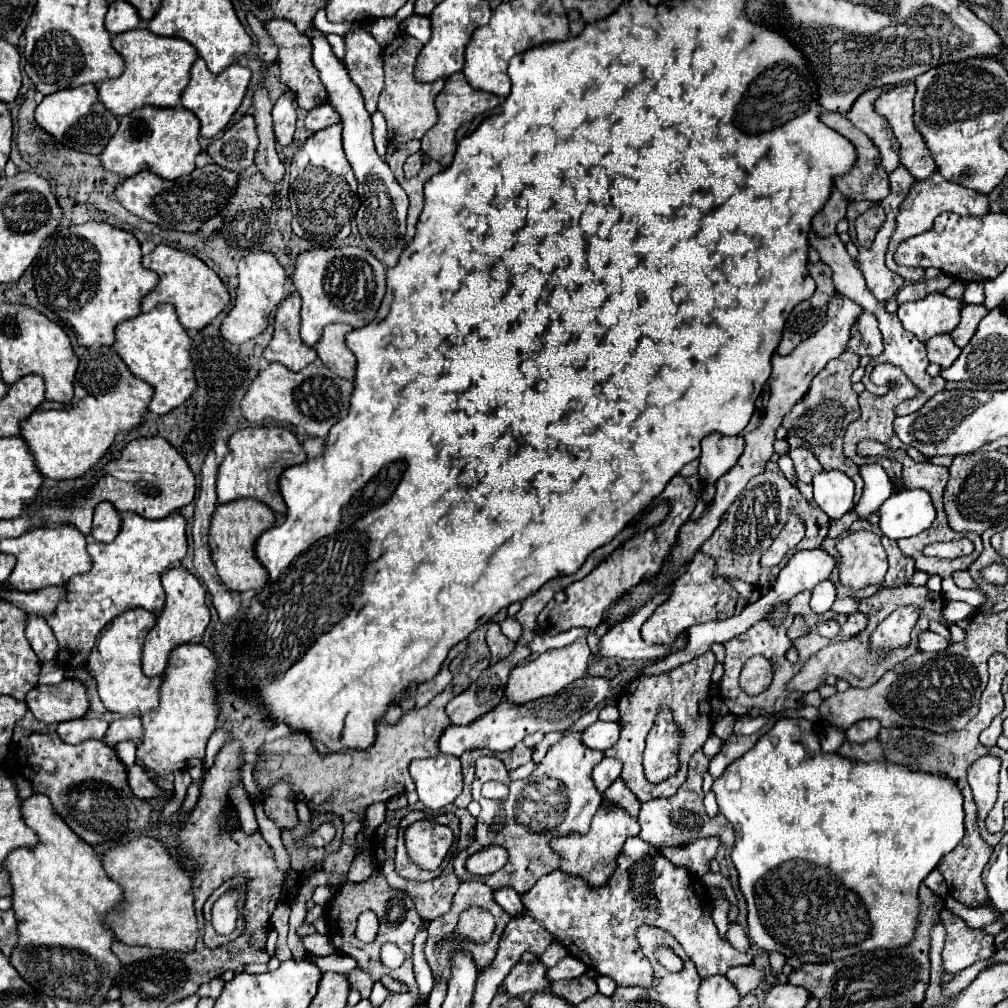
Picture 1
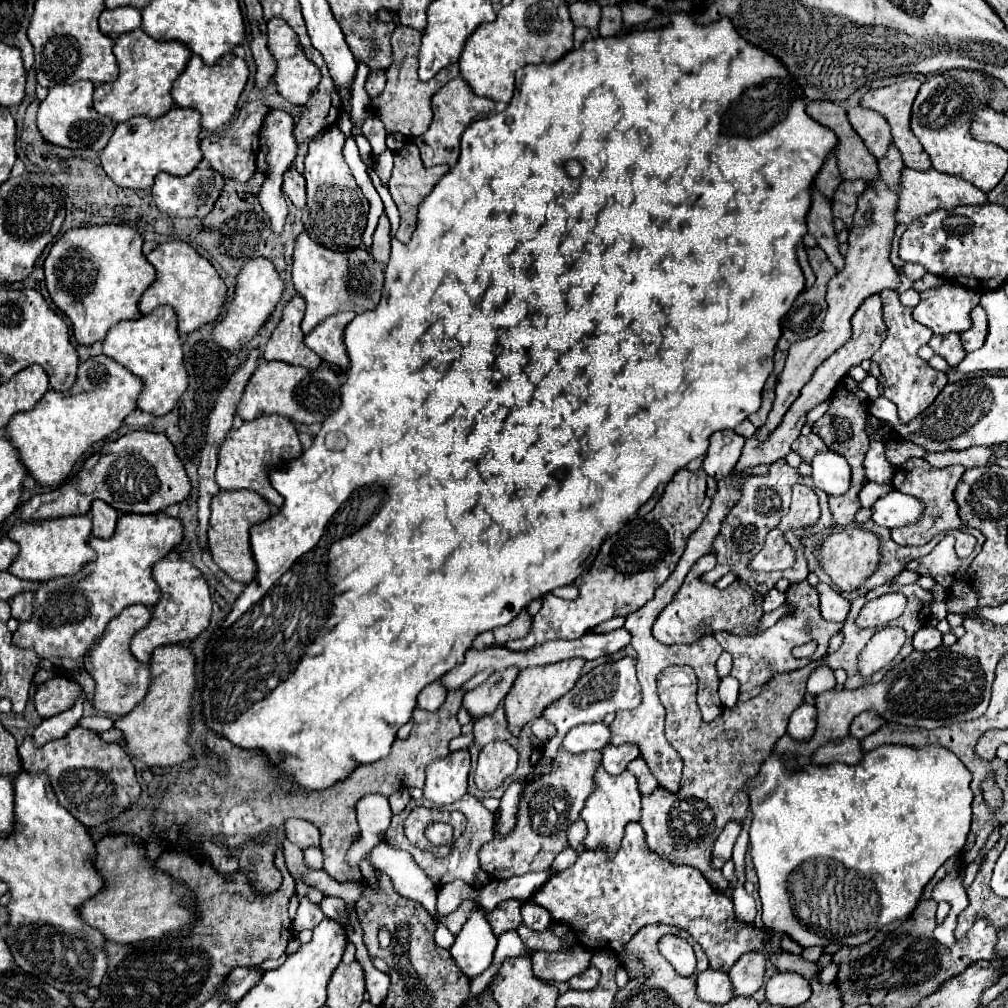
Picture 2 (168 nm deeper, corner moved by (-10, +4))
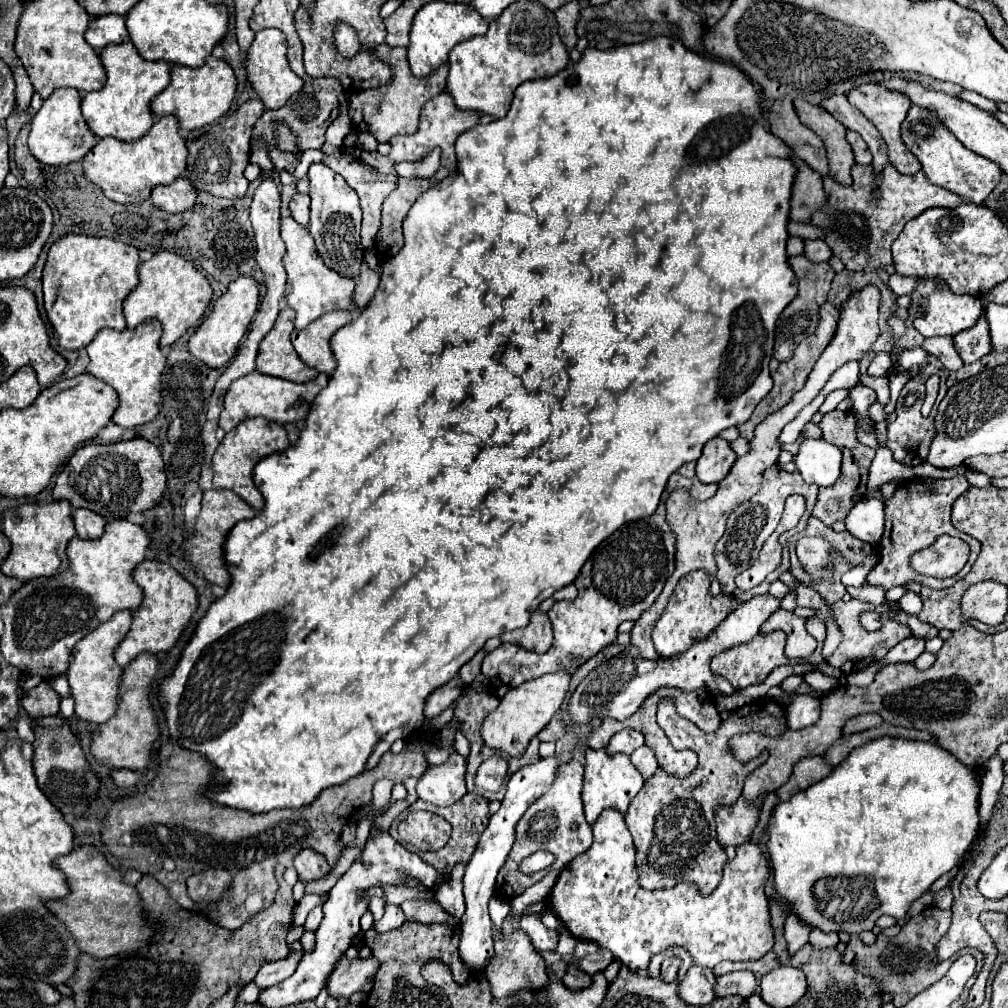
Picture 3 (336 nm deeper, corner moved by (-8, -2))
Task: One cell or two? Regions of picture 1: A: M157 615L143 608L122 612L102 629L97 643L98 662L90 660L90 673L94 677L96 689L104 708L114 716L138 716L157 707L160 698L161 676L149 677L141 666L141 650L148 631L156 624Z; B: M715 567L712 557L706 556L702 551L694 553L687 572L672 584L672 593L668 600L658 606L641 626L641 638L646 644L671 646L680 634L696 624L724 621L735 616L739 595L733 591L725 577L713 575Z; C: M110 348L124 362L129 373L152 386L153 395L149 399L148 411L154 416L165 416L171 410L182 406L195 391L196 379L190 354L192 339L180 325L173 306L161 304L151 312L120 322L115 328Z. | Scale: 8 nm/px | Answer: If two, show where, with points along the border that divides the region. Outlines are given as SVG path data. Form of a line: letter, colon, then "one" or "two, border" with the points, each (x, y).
A: one
B: one
C: one

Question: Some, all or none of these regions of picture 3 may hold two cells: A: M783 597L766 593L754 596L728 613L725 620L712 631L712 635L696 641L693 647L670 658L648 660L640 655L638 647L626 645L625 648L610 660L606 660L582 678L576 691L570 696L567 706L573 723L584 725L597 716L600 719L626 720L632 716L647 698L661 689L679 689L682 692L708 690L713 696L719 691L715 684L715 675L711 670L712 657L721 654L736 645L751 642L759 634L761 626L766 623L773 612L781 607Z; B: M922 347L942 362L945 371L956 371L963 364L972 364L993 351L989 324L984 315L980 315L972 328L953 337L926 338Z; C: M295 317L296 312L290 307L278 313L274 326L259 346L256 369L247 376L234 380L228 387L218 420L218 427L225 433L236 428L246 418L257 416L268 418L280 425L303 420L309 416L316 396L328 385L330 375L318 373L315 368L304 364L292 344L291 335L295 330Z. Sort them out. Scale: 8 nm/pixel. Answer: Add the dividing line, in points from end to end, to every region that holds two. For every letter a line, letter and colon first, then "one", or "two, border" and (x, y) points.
A: one
B: two, border (953, 337), (955, 350), (964, 363)
C: two, border (254, 369), (299, 383), (315, 377), (318, 373)

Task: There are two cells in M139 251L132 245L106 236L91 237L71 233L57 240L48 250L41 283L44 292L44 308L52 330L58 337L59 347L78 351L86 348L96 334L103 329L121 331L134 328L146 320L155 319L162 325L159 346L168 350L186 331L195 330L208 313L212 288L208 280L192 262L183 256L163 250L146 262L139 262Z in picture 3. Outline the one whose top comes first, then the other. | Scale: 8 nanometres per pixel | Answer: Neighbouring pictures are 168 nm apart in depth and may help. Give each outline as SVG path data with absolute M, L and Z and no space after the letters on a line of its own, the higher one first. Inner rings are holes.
M71 233L57 240L48 250L41 283L44 292L44 308L52 330L58 337L59 347L64 350L78 351L86 348L96 334L103 329L121 331L126 329L123 314L124 300L138 285L139 251L132 245L106 236L91 237Z
M163 250L152 259L139 263L138 285L128 294L123 304L123 314L127 328L134 328L146 320L155 319L162 325L159 346L168 350L186 331L195 330L208 313L212 288L208 280L192 262L183 256Z

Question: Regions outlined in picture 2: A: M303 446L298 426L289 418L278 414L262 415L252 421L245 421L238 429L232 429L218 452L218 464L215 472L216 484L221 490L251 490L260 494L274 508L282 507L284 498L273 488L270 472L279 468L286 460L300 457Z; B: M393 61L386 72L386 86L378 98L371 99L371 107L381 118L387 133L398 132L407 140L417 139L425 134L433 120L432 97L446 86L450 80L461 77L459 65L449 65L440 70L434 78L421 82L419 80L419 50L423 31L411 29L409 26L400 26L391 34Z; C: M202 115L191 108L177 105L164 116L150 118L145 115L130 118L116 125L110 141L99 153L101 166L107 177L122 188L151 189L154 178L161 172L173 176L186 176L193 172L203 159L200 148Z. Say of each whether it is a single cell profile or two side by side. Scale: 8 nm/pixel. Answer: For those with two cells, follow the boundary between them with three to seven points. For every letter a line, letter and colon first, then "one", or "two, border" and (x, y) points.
A: one
B: one
C: one

